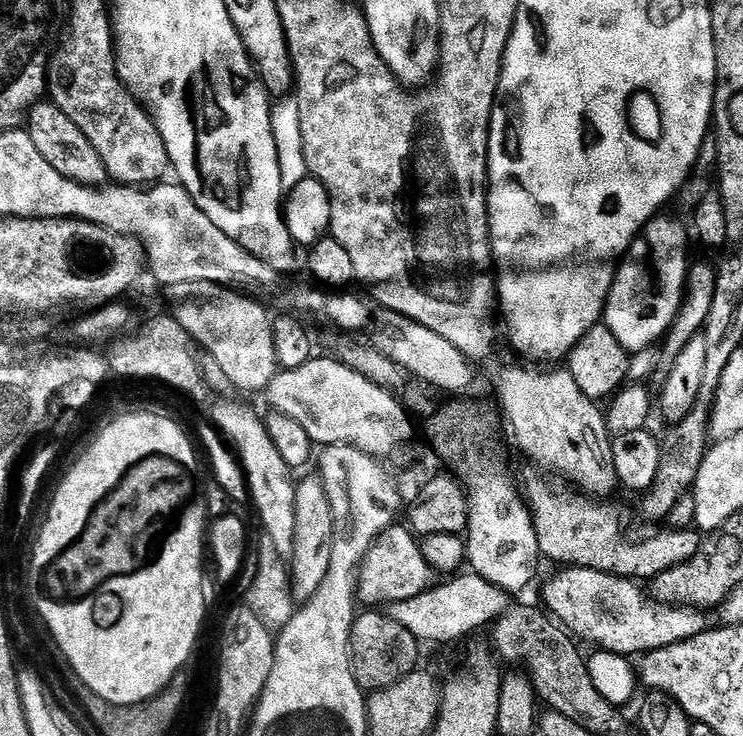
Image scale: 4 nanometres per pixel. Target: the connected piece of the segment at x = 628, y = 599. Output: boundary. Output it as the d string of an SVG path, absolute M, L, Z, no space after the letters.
M571 566L557 572L560 573L544 588L547 611L573 637L589 640L596 644L592 646L605 652L636 658L636 655L681 644L702 634L709 625L704 617L707 615L701 609L658 604L645 589L643 592L639 588L641 585L635 579Z

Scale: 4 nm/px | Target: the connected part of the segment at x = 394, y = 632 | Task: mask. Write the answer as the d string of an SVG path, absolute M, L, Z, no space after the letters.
M364 610L355 617L349 636L349 650L353 676L365 694L394 686L394 682L406 678L406 674L417 671L420 649L422 644L414 634L383 611Z

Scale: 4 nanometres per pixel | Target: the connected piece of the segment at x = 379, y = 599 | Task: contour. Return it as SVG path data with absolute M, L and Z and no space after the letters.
M393 526L383 532L370 546L358 571L356 591L359 603L364 603L364 606L402 603L403 600L412 599L427 591L434 579L432 568L424 557L423 547L418 543L417 537L404 526Z

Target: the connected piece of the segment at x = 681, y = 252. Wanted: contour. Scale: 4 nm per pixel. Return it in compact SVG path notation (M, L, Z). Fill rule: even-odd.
M657 215L637 236L616 273L616 280L604 306L603 323L614 330L629 354L647 352L659 345L680 313L688 286L688 234L680 220Z

